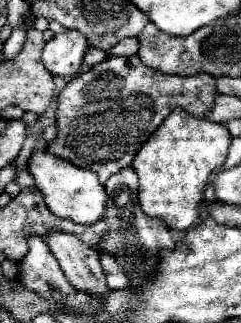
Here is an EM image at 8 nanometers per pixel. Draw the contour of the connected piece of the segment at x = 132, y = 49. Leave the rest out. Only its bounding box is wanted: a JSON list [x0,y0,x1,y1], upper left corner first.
[110,38,140,56]

